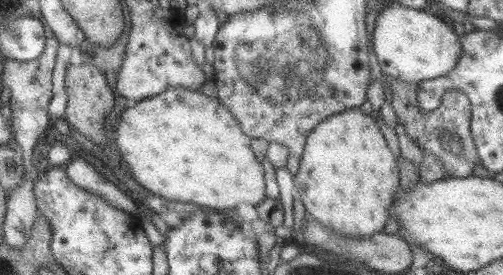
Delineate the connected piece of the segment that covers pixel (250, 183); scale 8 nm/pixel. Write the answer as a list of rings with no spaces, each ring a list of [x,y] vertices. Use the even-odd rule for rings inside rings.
[[[176,87],[137,101],[135,106],[125,108],[118,115],[113,135],[118,153],[128,165],[134,181],[144,185],[148,193],[152,191],[165,201],[196,203],[200,207],[231,215],[242,203],[256,207],[266,198],[263,167],[256,162],[250,150],[252,139],[240,131],[238,120],[217,98],[204,96],[199,89]]]

